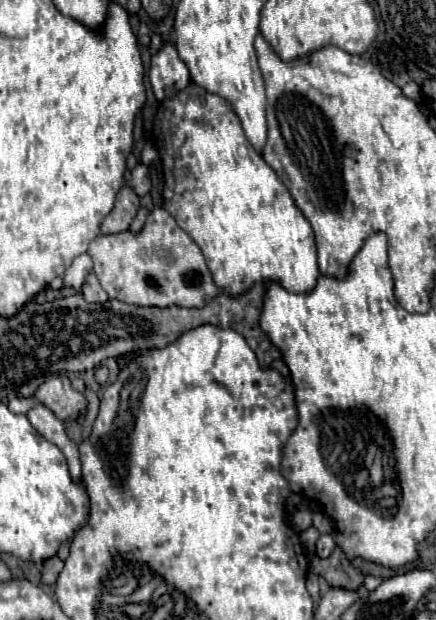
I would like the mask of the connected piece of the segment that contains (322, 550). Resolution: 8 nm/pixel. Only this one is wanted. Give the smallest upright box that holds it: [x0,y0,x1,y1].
[317,534,335,558]

